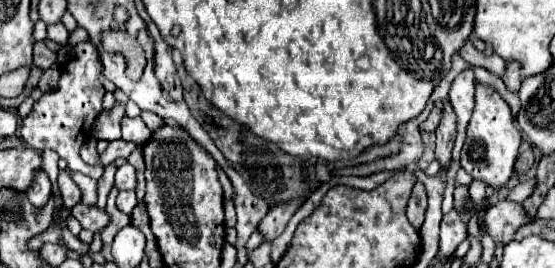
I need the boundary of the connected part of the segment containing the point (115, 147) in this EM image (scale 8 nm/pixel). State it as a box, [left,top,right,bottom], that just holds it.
[101,138,143,166]

